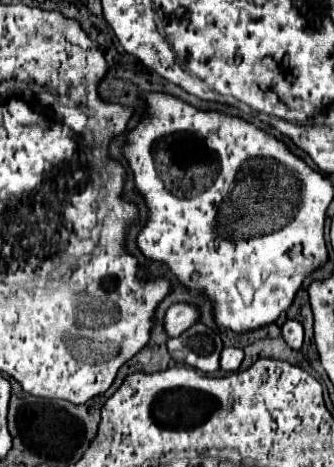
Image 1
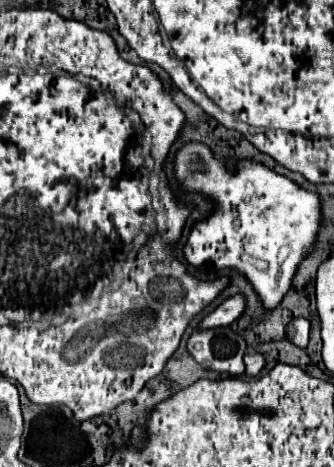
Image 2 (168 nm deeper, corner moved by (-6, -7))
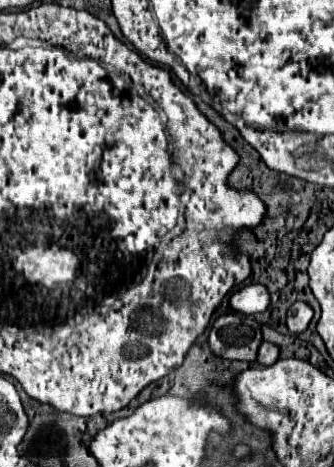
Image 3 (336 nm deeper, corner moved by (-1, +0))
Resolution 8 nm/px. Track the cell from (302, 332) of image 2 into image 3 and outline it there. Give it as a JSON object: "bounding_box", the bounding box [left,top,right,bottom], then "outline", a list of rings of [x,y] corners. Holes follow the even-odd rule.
{"bounding_box":[287,301,313,333],"outline":[[[297,301],[287,311],[287,327],[291,333],[301,333],[307,329],[309,321],[313,319],[313,309],[305,301]]]}

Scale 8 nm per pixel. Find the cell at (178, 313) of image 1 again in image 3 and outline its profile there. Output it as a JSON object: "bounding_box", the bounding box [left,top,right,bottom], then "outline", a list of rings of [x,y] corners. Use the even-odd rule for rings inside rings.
{"bounding_box":[231,283,269,315],"outline":[[[255,283],[245,285],[243,289],[231,295],[231,307],[237,313],[245,313],[245,315],[261,313],[269,307],[269,291],[265,285],[255,285]]]}

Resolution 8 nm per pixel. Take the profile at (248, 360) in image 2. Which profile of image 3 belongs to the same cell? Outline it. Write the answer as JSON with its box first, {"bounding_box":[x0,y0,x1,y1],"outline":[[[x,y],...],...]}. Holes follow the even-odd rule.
{"bounding_box":[257,341,279,365],"outline":[[[263,341],[261,347],[259,347],[257,361],[261,365],[273,365],[277,359],[279,359],[279,347],[273,345],[273,343],[269,343],[269,341]]]}

